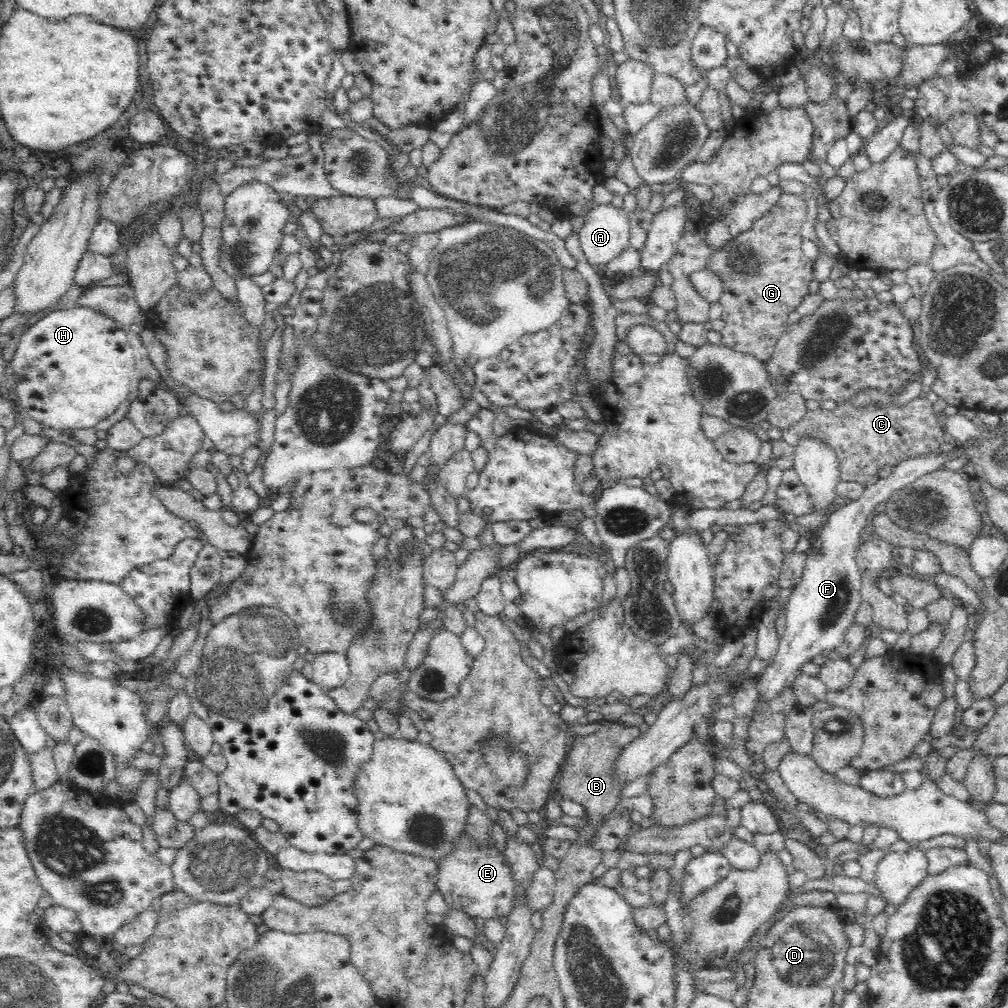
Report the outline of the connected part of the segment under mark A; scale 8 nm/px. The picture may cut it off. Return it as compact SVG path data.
M596 205L576 226L583 259L592 269L606 267L629 244L628 213L612 205Z

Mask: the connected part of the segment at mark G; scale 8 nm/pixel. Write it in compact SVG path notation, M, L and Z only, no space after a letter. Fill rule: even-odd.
M781 193L778 202L757 224L746 230L741 230L725 243L718 245L712 251L707 267L714 272L723 284L723 293L719 298L722 313L720 319L724 320L724 328L720 331L720 346L729 348L734 352L753 356L760 362L768 362L778 339L789 330L788 316L800 306L802 298L810 294L808 284L814 280L815 262L804 256L801 250L800 227L806 222L807 202L800 194Z

